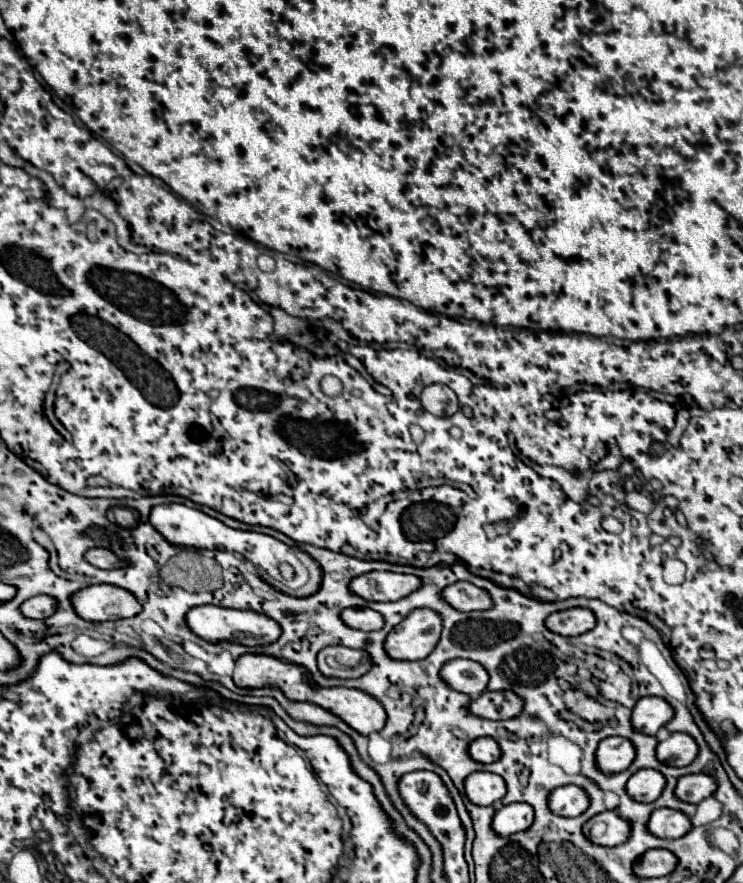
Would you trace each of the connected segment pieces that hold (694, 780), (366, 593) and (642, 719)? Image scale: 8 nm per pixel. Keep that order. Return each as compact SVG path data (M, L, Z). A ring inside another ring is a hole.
M687 774L681 776L675 788L675 796L683 802L699 804L701 800L715 794L715 778L709 774Z
M367 572L351 580L351 592L365 600L393 602L405 598L407 594L419 590L423 580L413 574L395 574L395 572Z
M657 696L641 698L633 708L633 726L643 734L657 734L661 726L665 726L675 716L673 706Z

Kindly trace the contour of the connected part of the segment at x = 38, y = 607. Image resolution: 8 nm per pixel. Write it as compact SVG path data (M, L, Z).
M39 594L35 598L29 598L21 606L21 612L29 618L49 618L51 614L55 614L55 598L47 596L47 594Z

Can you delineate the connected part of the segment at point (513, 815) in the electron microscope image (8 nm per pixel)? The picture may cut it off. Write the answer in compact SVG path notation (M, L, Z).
M515 802L515 804L501 806L491 826L499 836L509 836L527 830L533 820L535 820L535 810L531 810L531 806L527 806L525 802Z

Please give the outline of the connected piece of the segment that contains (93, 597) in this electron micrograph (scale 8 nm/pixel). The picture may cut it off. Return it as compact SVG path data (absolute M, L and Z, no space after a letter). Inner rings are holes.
M107 584L87 586L79 590L71 602L75 606L75 612L91 622L133 618L143 610L143 604L135 598L135 594Z

